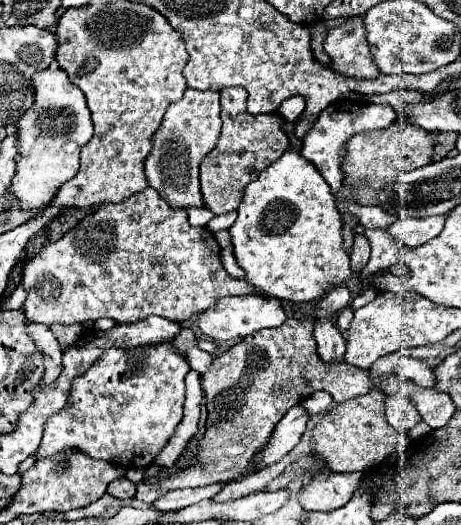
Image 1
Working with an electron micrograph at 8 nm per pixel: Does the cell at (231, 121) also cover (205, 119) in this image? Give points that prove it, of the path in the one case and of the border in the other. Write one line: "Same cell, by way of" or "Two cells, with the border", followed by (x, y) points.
Two cells, with the border (204, 199), (200, 187), (200, 165), (204, 157), (214, 149), (220, 136), (222, 120), (219, 92)

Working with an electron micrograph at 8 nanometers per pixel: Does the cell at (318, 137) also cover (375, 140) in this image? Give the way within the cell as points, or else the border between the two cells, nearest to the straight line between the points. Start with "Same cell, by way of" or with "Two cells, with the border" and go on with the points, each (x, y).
Two cells, with the border (344, 182), (345, 173), (342, 167), (347, 155), (346, 143), (349, 143), (354, 135), (373, 130), (387, 129), (400, 117)

